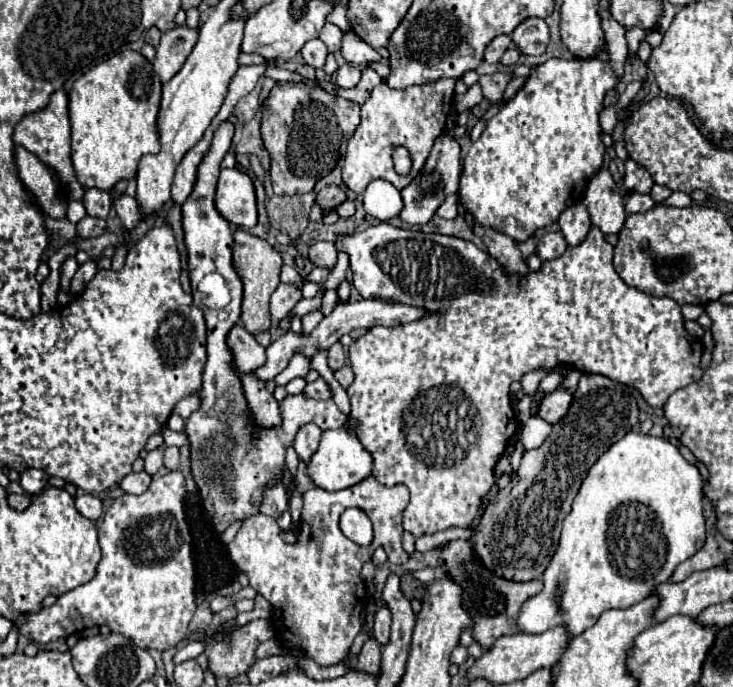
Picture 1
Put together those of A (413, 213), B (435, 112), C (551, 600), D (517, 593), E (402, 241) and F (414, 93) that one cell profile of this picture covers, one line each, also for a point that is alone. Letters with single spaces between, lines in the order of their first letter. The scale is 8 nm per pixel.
A
B F
C
D
E

